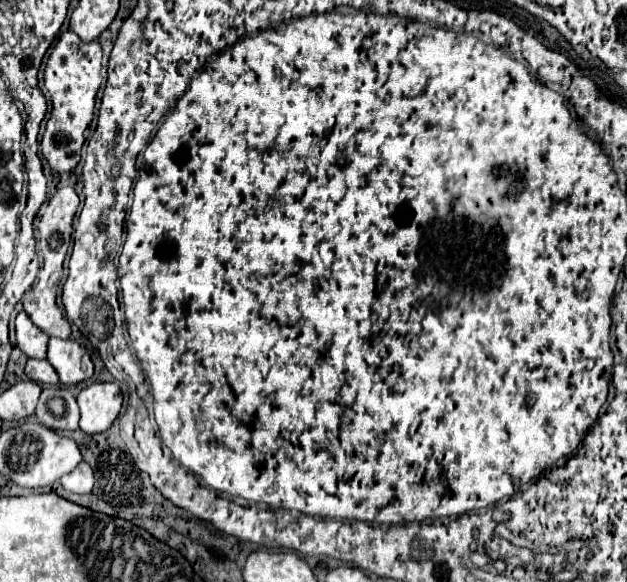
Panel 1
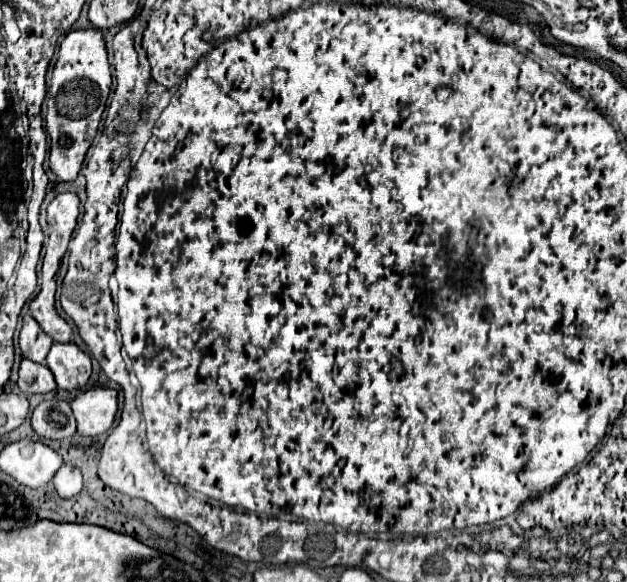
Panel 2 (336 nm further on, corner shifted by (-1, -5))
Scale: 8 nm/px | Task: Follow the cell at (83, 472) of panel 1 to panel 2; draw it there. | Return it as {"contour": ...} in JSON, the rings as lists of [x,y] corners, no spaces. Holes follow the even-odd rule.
{"contour":[[[63,464],[59,468],[59,472],[53,478],[55,490],[61,498],[71,498],[77,496],[83,490],[83,478],[81,478],[81,470],[69,464]]]}

